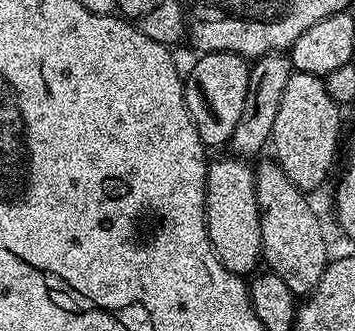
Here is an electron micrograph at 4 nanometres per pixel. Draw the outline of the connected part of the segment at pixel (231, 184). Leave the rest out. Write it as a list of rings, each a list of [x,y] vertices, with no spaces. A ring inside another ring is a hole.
[[[226,157],[227,159],[219,159],[210,164],[207,168],[207,236],[211,242],[211,248],[215,251],[215,256],[221,261],[221,265],[226,271],[231,271],[235,275],[240,277],[247,277],[256,270],[255,266],[260,266],[263,258],[263,242],[261,241],[261,213],[259,212],[259,206],[257,205],[257,193],[255,192],[255,172],[249,166],[246,167],[244,160],[239,157]]]

